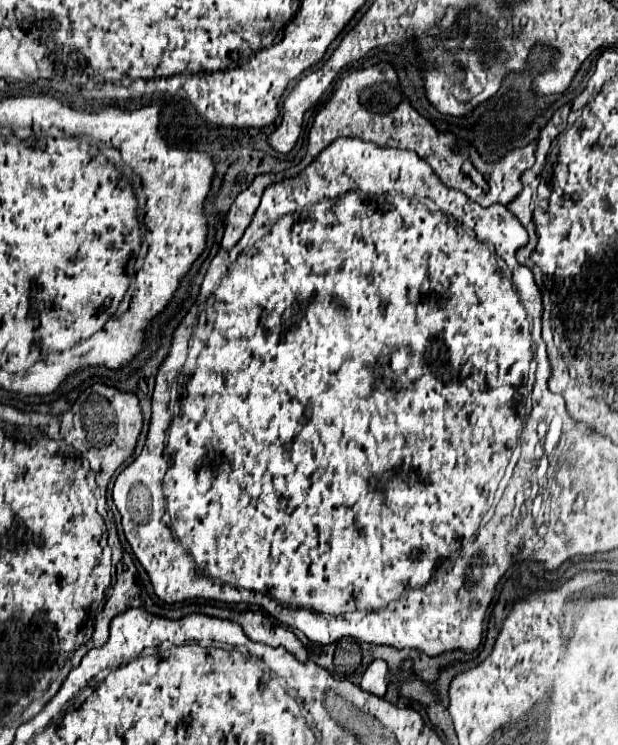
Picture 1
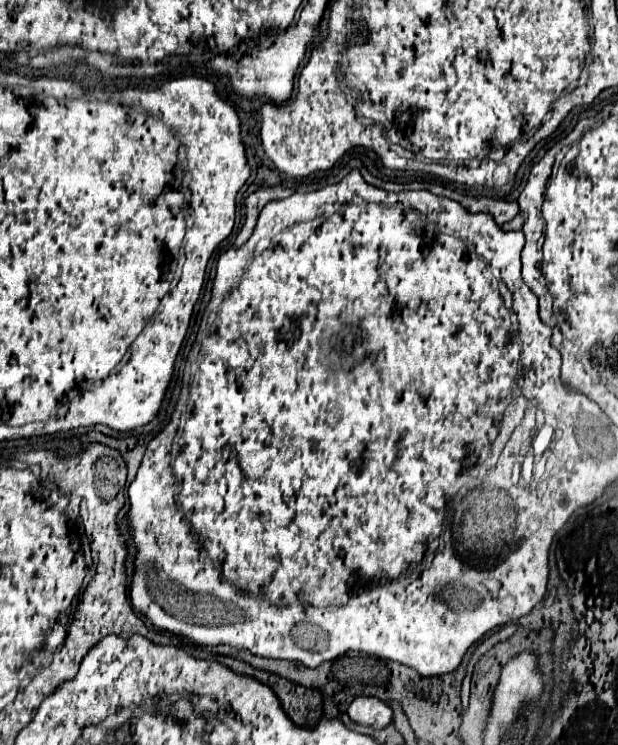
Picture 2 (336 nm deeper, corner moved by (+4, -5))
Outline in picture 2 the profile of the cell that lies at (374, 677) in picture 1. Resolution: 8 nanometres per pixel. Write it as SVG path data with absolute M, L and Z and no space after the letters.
M357 696L347 710L349 718L357 724L371 726L371 728L387 728L393 722L393 710L389 704L381 702L379 698L371 696Z

